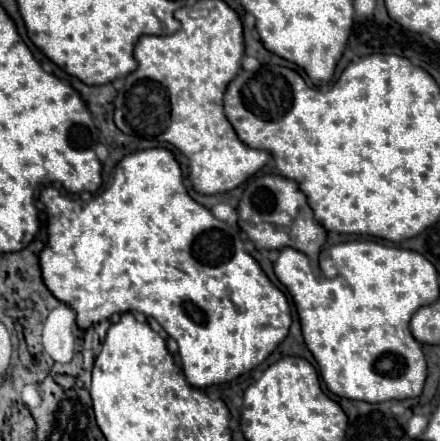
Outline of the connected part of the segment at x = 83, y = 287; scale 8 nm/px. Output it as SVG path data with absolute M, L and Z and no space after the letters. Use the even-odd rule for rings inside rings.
M150 148L150 150L140 150L140 152L124 156L114 170L114 182L110 184L110 188L106 188L102 194L94 196L88 202L72 200L68 194L62 196L58 192L60 192L58 188L50 186L42 192L42 198L40 198L40 202L46 206L46 214L48 214L48 246L40 254L40 268L42 268L42 278L46 280L46 286L50 288L50 292L54 292L54 296L60 302L64 302L76 310L76 314L78 314L76 322L80 328L86 330L92 324L112 318L116 312L118 314L142 312L144 316L154 318L168 332L168 336L172 336L178 342L186 380L196 388L208 388L212 384L230 382L230 380L238 378L240 374L250 372L254 366L262 364L274 352L274 348L286 338L288 328L292 324L292 312L290 312L286 294L268 280L268 276L264 274L260 264L246 252L242 232L238 228L232 228L230 224L218 220L208 208L204 208L202 204L192 200L192 196L188 194L188 190L184 186L182 168L168 148Z

